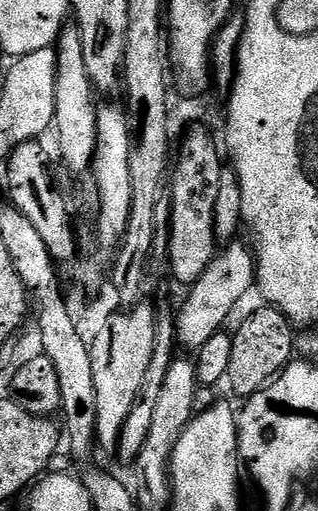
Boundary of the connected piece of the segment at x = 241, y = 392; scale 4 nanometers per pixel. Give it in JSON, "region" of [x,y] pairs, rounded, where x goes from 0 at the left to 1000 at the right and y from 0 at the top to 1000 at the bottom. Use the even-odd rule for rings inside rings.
{"region":[[[833,599],[792,614],[764,634],[745,636],[733,652],[730,697],[720,703],[708,742],[723,759],[758,779],[783,779],[836,757],[903,712],[928,703],[931,658],[928,636],[874,603]]]}

